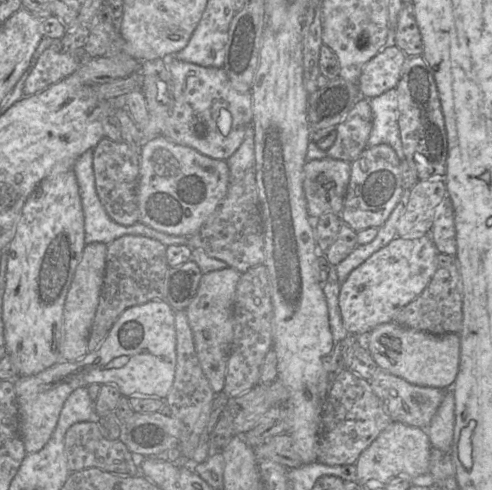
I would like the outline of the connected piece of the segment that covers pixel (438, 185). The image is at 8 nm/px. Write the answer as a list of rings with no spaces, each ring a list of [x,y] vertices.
[[[419,180],[406,192],[406,208],[397,225],[397,236],[402,238],[429,235],[438,207],[447,197],[443,180]]]

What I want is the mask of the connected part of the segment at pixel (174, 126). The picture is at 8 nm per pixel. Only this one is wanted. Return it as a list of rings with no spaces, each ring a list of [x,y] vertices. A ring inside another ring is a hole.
[[[165,56],[163,60],[173,80],[173,111],[168,117],[149,115],[146,127],[140,131],[143,139],[165,137],[176,144],[194,148],[205,156],[227,160],[239,148],[247,127],[252,124],[251,93],[237,91],[222,67],[203,67],[180,61],[174,56]],[[221,109],[229,111],[232,117],[228,135],[222,135],[216,125]]]

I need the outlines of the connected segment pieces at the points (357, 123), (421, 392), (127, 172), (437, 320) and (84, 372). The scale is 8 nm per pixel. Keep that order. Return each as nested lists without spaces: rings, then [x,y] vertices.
[[[361,97],[359,101],[347,113],[345,118],[337,125],[337,136],[333,145],[326,150],[327,157],[339,159],[347,162],[354,161],[366,148],[367,141],[372,130],[373,114],[370,101]]]
[[[379,369],[369,382],[392,421],[421,429],[427,429],[430,425],[444,398],[446,390],[415,385],[382,369]]]
[[[105,137],[93,148],[93,170],[99,199],[110,218],[120,225],[131,226],[140,221],[139,169],[140,153],[123,140],[115,142]]]
[[[438,254],[437,268],[431,281],[418,297],[398,312],[394,322],[403,327],[434,335],[460,333],[463,323],[463,297],[460,268],[456,255]]]
[[[152,300],[129,307],[115,321],[96,350],[76,361],[60,360],[36,375],[18,376],[14,385],[27,454],[40,451],[48,443],[66,399],[79,387],[112,384],[122,396],[165,402],[174,382],[177,364],[175,312],[166,300]]]

